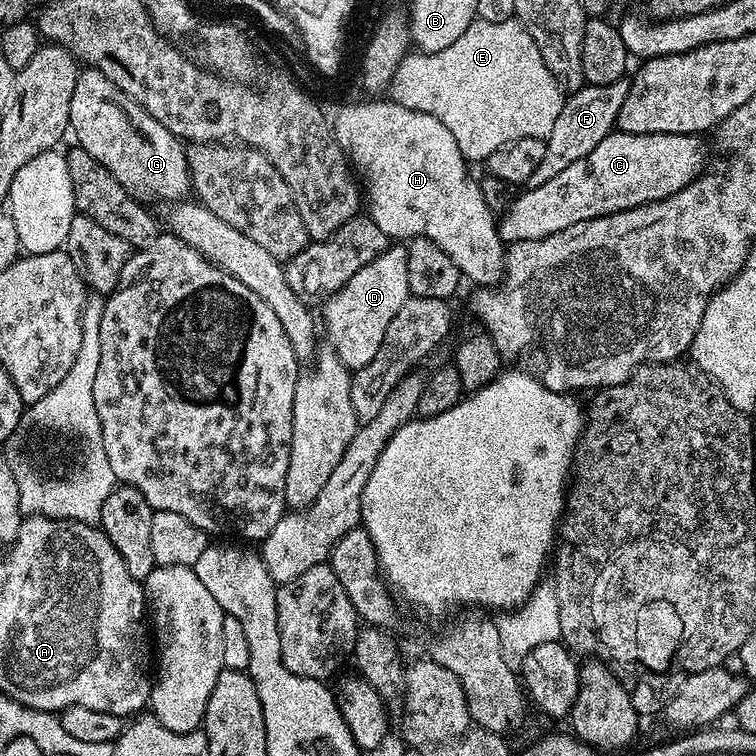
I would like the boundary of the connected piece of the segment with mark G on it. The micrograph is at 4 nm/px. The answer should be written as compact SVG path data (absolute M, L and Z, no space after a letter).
M85 67L76 77L74 98L70 98L70 118L68 119L71 135L76 135L75 143L90 158L94 158L114 178L118 178L120 185L129 193L141 192L144 196L157 196L167 202L180 202L189 195L192 186L192 176L188 173L188 153L179 136L166 130L162 122L153 118L136 100L132 100L125 92L118 90L114 82L97 68Z

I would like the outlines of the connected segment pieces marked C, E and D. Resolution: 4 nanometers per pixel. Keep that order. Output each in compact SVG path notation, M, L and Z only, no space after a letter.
M613 130L586 158L570 162L570 166L566 166L562 174L554 174L550 182L542 182L537 188L525 187L524 193L517 200L515 197L499 217L500 239L508 244L541 240L566 230L571 224L678 194L678 190L694 183L709 167L704 140L700 134L630 134Z
M515 18L506 22L475 19L466 34L462 34L458 42L450 42L446 50L417 51L404 56L392 79L390 96L397 104L410 110L438 118L438 122L442 122L442 126L454 134L454 142L458 142L458 150L462 150L468 162L487 161L488 156L498 150L498 146L506 146L506 142L514 138L544 140L550 130L554 130L554 121L566 99L554 74L550 74L546 62L542 62L542 54L538 54L534 38L530 38L530 34Z
M389 246L381 256L374 258L374 262L362 266L342 290L323 301L322 328L328 331L327 343L349 370L366 366L374 354L378 354L378 346L382 346L382 338L386 338L386 326L390 326L394 314L398 314L408 300L407 257L407 247Z

